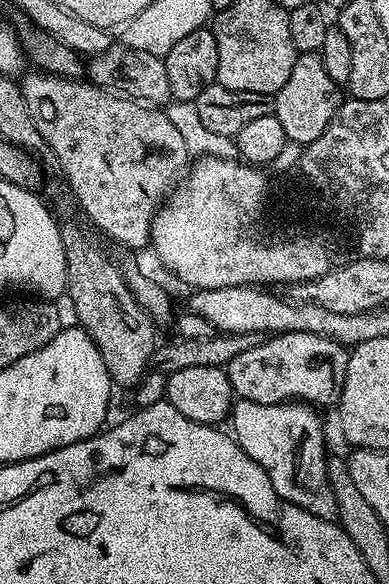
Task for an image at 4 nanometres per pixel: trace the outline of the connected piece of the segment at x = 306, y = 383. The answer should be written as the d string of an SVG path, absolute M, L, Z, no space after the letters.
M288 331L284 335L273 334L253 348L246 349L230 360L226 372L233 392L243 402L274 405L303 401L313 408L321 409L335 408L339 404L347 364L348 351L343 343L335 343L324 335Z

